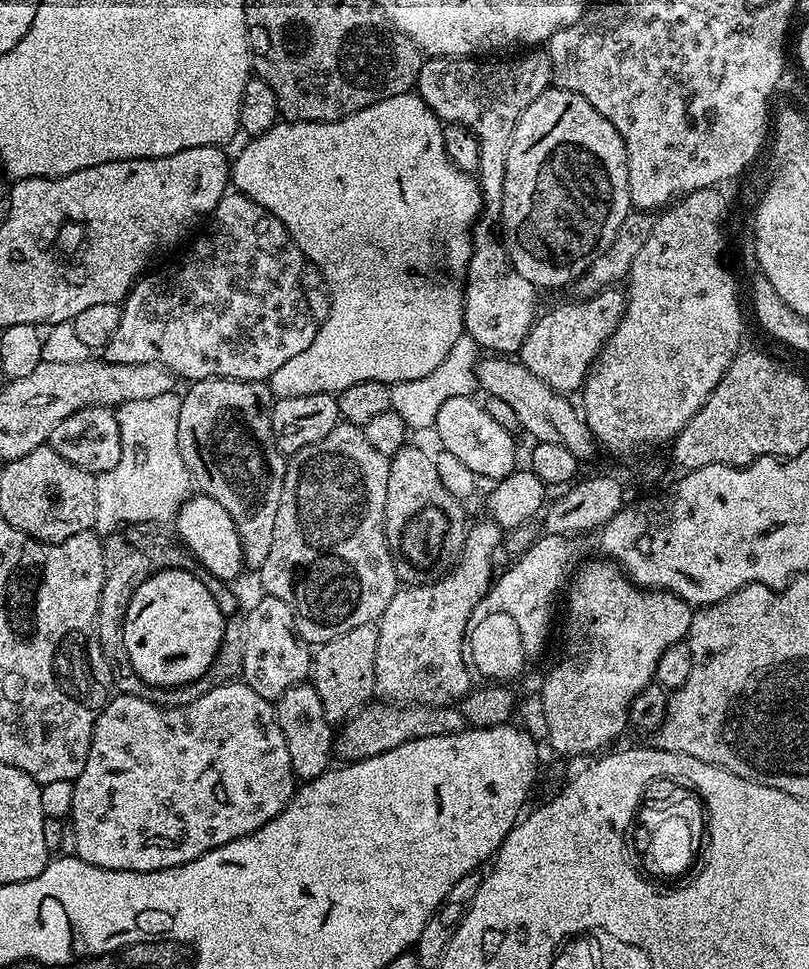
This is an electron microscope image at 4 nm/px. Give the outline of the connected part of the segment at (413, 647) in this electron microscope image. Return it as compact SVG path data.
M491 518L483 519L469 527L464 550L452 571L444 573L440 579L430 584L401 587L394 594L394 598L390 598L390 606L386 606L386 610L381 614L376 624L378 654L374 658L374 678L377 693L385 701L445 708L448 705L455 705L468 695L470 683L468 684L469 669L466 667L465 652L468 623L474 606L478 606L478 602L494 583L492 559L495 558L496 552L498 556L502 548L500 525Z

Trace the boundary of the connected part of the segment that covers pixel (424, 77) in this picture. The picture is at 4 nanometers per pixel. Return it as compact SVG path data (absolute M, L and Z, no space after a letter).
M528 50L513 56L516 56L513 60L434 56L421 63L415 86L415 91L422 98L422 102L426 102L426 106L440 121L445 125L461 124L474 134L478 142L478 170L475 175L480 185L482 211L471 235L472 258L468 263L464 292L464 330L467 335L474 338L474 342L480 344L481 349L492 354L519 353L538 315L536 309L538 289L530 282L526 282L526 278L522 278L518 270L514 270L508 252L498 235L498 225L502 214L502 186L506 182L506 154L510 154L514 126L518 126L522 110L526 110L526 106L530 106L530 102L534 102L534 98L538 98L538 94L542 94L552 84L552 67L547 51L544 50Z

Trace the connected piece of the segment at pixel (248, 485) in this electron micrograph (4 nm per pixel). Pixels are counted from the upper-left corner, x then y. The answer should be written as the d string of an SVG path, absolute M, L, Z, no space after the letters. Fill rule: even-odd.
M217 376L212 377L211 380L189 383L187 387L188 393L183 393L178 410L178 454L182 454L182 462L186 462L191 483L195 487L197 484L200 487L197 489L203 495L214 498L214 502L219 502L226 509L226 514L234 518L234 528L238 530L244 563L249 569L252 567L252 570L259 570L262 562L266 562L266 554L270 554L270 542L274 542L274 518L278 518L278 502L282 502L282 486L288 469L285 453L278 450L272 433L272 405L274 403L272 391L268 389L267 383L263 380L223 380Z

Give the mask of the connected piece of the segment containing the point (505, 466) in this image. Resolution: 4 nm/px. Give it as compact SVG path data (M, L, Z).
M472 396L450 398L450 402L438 410L438 418L434 425L434 433L440 439L439 447L443 451L454 454L469 470L474 470L478 478L484 476L488 482L504 479L510 473L517 471L516 444L513 433L502 430L490 414L486 414L483 403Z

